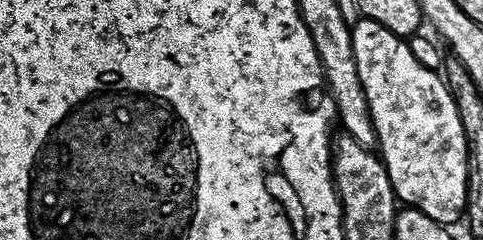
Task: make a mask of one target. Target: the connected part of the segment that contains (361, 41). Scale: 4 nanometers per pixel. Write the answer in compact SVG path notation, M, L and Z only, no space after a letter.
M360 17L358 21L351 26L351 48L375 125L377 150L387 167L396 199L438 222L452 224L458 218L460 221L467 209L467 133L455 95L444 79L442 82L425 63L419 62L400 35L389 32L389 28L372 18Z

